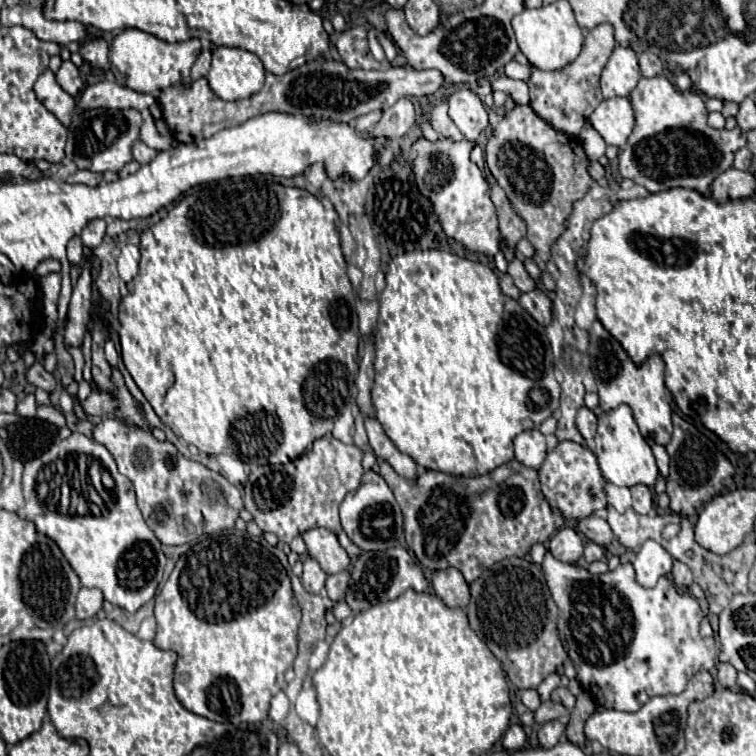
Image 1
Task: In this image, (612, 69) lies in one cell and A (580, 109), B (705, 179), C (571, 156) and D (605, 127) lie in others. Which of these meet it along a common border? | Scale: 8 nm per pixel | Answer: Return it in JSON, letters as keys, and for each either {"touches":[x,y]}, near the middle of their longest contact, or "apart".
{"A":{"touches":[602,69]},"B":{"touches":[635,86]},"C":"apart","D":{"touches":[615,96]}}

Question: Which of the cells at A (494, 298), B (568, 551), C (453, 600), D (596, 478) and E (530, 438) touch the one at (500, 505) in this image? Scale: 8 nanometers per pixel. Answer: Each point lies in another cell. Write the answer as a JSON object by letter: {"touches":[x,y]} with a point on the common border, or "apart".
{"A":{"touches":[462,475]},"B":{"touches":[555,532]},"C":{"touches":[454,568]},"D":{"touches":[548,500]},"E":{"touches":[525,464]}}

